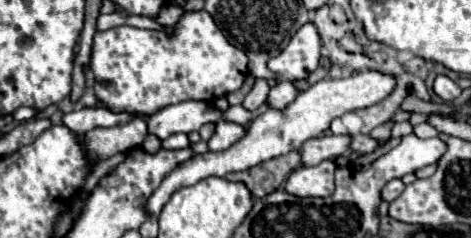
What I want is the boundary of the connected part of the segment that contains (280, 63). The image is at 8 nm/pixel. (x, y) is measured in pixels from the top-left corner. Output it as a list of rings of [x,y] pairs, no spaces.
[[[306,23],[290,39],[288,47],[274,59],[268,61],[268,67],[290,81],[308,77],[320,61],[320,37],[312,23]]]

